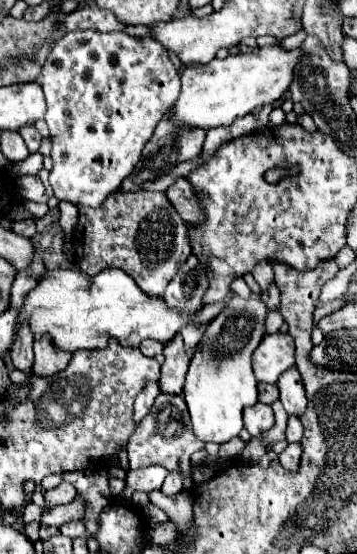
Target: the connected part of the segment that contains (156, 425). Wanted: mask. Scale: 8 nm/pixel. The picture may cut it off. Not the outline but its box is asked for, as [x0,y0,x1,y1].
[126,393,204,477]

